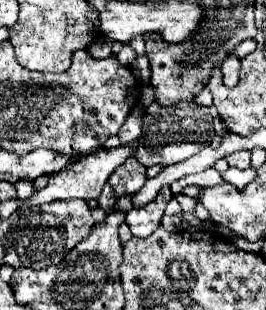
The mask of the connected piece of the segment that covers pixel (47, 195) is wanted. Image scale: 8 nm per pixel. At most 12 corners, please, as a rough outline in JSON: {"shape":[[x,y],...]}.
{"shape":[[137,141],[101,149],[51,175],[25,205],[97,199]]}

